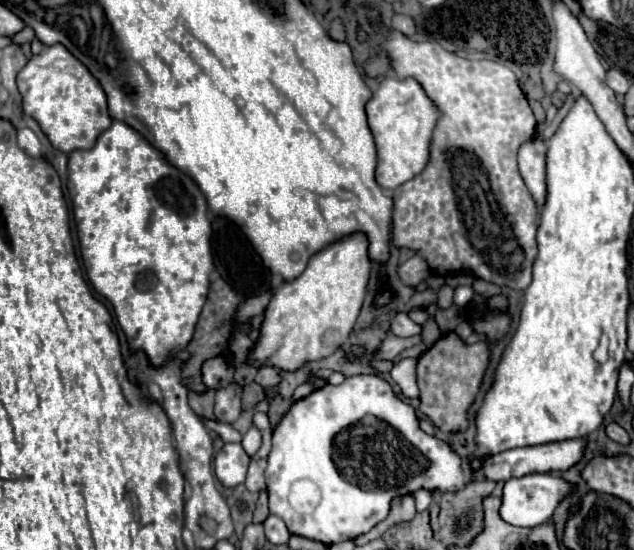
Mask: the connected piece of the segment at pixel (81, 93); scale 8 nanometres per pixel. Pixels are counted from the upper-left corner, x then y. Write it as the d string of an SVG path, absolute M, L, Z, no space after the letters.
M60 43L44 47L38 55L34 55L18 73L16 83L22 95L24 113L34 117L52 147L64 153L94 147L94 139L98 139L98 135L102 135L102 131L106 131L112 123L100 83Z

